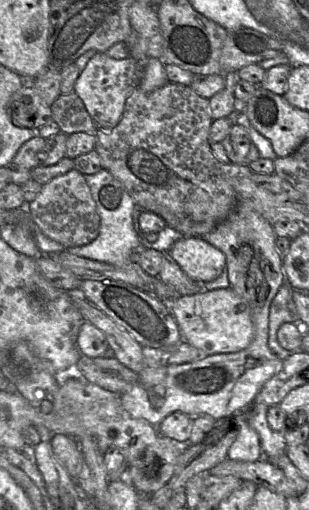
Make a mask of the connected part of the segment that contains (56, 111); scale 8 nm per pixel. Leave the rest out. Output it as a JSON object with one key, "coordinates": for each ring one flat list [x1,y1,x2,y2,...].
{"coordinates":[[75,92,60,94,51,105,51,115,61,133,67,135,79,132,96,134,98,130,82,100]]}

